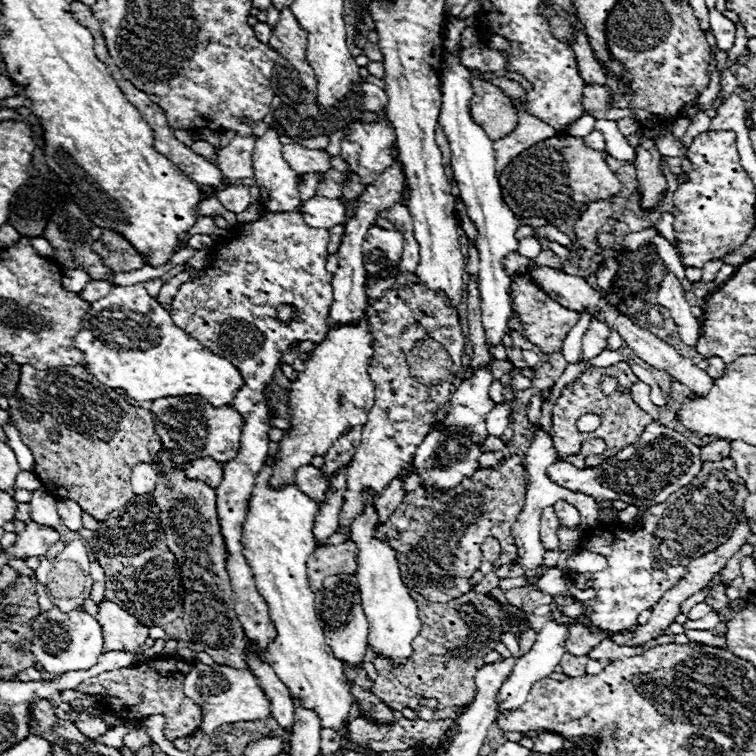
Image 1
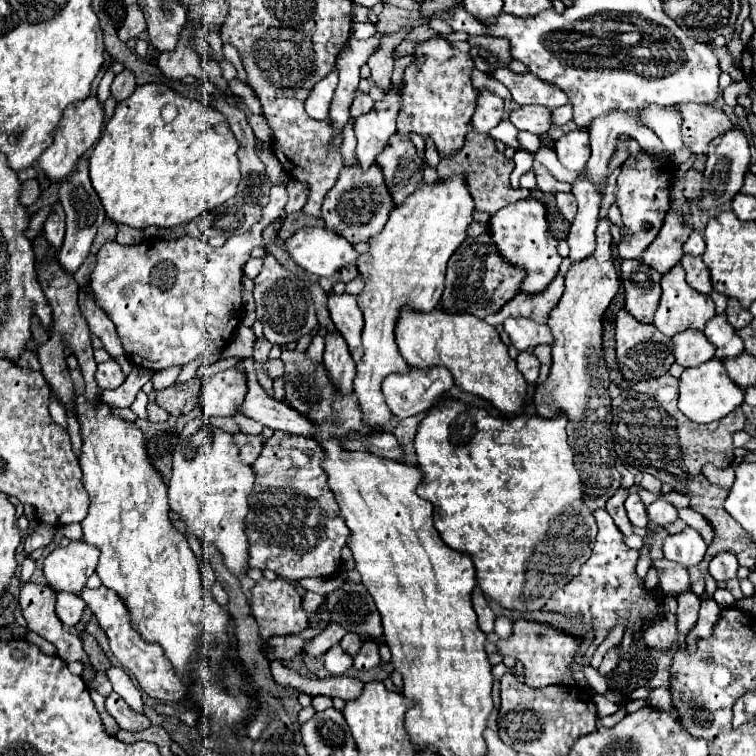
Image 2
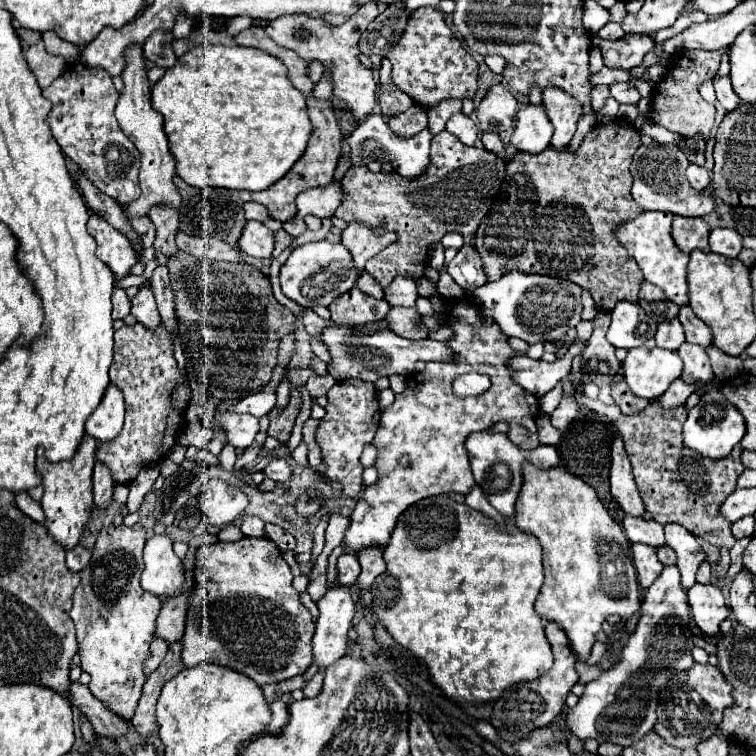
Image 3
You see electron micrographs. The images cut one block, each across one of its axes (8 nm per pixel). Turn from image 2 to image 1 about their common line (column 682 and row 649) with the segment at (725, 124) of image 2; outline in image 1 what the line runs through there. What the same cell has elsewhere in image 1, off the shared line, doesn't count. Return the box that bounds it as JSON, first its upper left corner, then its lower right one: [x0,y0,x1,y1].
[96,602,148,652]

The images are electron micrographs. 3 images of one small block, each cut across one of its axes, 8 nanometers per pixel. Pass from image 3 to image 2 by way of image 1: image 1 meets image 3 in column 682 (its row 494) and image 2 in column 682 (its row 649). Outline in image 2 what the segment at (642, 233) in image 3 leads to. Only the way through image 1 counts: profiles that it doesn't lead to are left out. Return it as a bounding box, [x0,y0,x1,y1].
[654,264,714,336]

